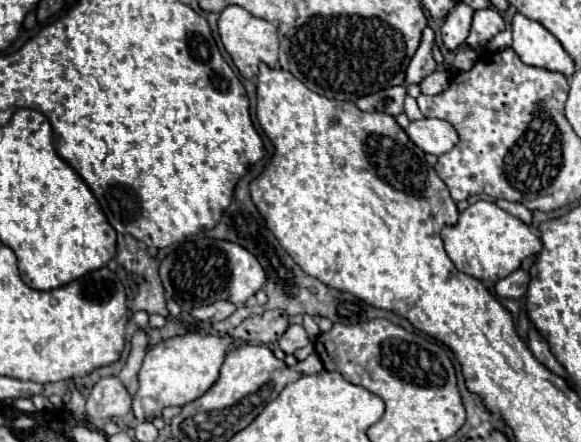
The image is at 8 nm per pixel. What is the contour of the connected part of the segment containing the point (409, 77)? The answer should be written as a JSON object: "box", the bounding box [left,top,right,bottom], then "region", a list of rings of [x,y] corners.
{"box":[405,26,437,84],"region":[[[427,26],[423,30],[423,40],[421,40],[421,46],[417,48],[415,56],[411,58],[411,64],[405,72],[405,84],[419,84],[425,76],[433,74],[437,70],[437,64],[431,56],[431,44],[435,40],[435,34],[433,30]]]}

